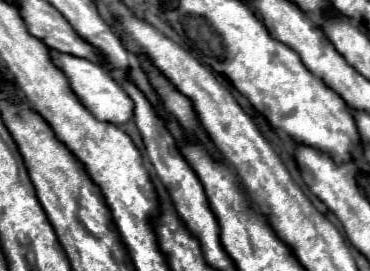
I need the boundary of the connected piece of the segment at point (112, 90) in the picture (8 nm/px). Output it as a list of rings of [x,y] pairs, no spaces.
[[[52,50],[52,60],[54,64],[66,74],[74,94],[80,98],[80,102],[98,118],[110,124],[126,124],[128,120],[132,120],[134,116],[134,102],[132,98],[126,94],[126,90],[122,88],[122,84],[118,80],[112,78],[110,70],[106,70],[100,64],[94,64],[90,60],[78,58],[78,56],[70,56],[70,54],[62,54],[62,52],[54,52]]]

